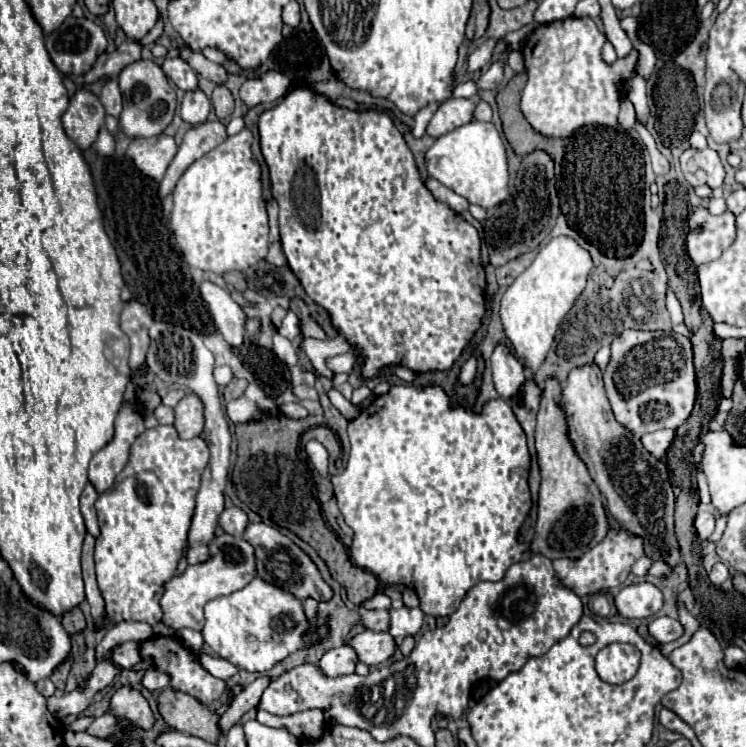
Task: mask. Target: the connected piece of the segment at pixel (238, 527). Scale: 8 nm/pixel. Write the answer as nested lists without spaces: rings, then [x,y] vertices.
[[[232,506],[232,508],[226,508],[222,514],[220,514],[220,526],[226,534],[232,534],[232,536],[242,536],[244,528],[248,524],[248,516],[244,510]]]

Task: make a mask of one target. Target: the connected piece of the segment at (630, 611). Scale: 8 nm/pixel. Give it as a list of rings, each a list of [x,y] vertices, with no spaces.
[[[650,582],[624,586],[614,598],[618,616],[622,618],[648,618],[662,608],[662,592]]]

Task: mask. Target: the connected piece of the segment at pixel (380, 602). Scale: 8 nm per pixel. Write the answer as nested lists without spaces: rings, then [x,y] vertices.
[[[376,594],[374,598],[370,598],[368,602],[362,604],[364,608],[370,608],[370,610],[376,610],[376,608],[390,608],[390,598],[386,594]]]

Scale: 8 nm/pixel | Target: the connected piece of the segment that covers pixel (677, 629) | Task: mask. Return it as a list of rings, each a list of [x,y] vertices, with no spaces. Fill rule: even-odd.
[[[662,616],[662,618],[654,618],[654,620],[648,624],[648,632],[650,632],[660,644],[666,644],[666,642],[676,640],[676,638],[682,634],[682,626],[680,626],[678,620],[668,618],[668,616]]]

